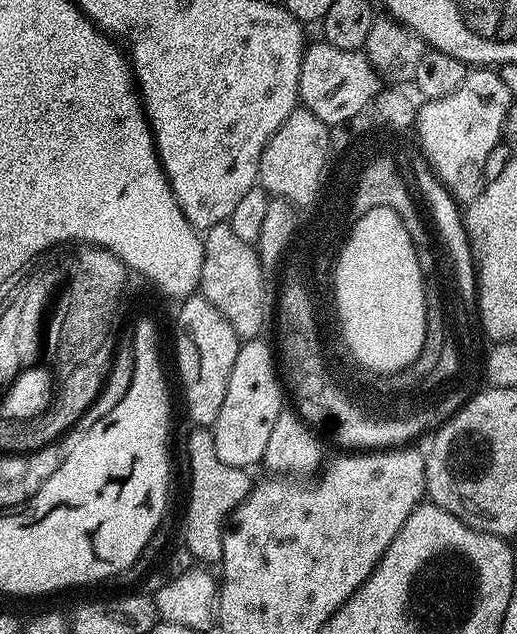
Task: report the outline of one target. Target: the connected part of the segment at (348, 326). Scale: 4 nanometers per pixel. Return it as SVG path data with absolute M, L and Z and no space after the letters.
M373 207L364 211L363 215L356 220L349 228L350 236L346 239L346 244L342 247L342 252L336 255L336 262L332 267L332 303L335 307L338 306L338 319L342 322L342 335L347 352L352 356L353 362L359 368L369 367L382 368L389 370L394 367L410 367L417 359L416 345L422 343L422 333L428 329L428 310L427 302L428 295L426 295L426 287L424 276L420 271L419 262L417 261L416 249L413 247L412 237L408 230L404 229L404 221L392 209L386 207Z

